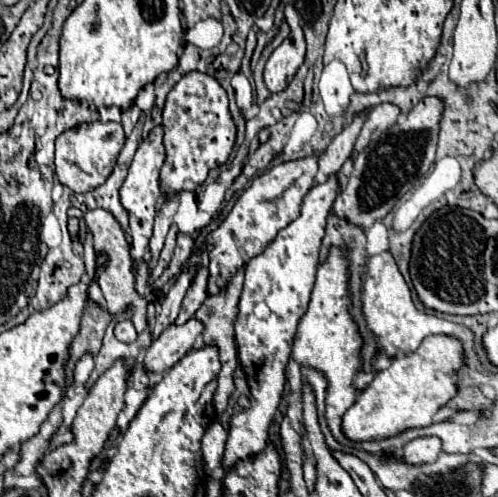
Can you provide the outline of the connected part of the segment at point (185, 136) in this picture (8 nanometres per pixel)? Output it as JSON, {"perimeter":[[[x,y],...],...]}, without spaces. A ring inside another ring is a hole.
{"perimeter":[[[201,72],[185,74],[171,88],[163,108],[163,126],[167,158],[161,168],[161,190],[165,196],[181,192],[183,188],[195,190],[199,184],[203,184],[211,168],[227,162],[237,132],[229,114],[225,90],[215,78]]]}

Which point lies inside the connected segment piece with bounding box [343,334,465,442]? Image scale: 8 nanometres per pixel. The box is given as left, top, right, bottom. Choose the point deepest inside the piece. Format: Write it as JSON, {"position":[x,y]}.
{"position":[406,395]}

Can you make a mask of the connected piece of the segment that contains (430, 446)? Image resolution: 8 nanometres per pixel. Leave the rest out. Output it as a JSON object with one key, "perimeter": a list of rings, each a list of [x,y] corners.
{"perimeter":[[[421,436],[405,444],[403,458],[405,462],[411,464],[423,464],[423,462],[435,462],[439,452],[441,452],[441,440],[437,436]]]}

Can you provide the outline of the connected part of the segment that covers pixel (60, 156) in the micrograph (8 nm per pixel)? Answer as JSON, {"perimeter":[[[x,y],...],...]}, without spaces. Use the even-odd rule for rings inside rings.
{"perimeter":[[[83,122],[71,130],[65,130],[55,140],[55,172],[59,182],[71,188],[75,194],[95,190],[113,172],[123,142],[125,134],[117,122]]]}

